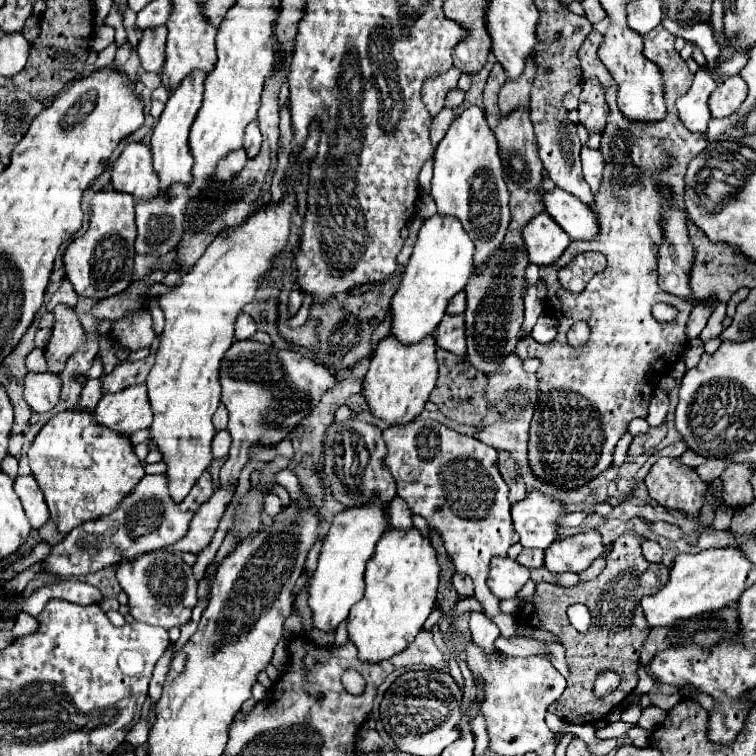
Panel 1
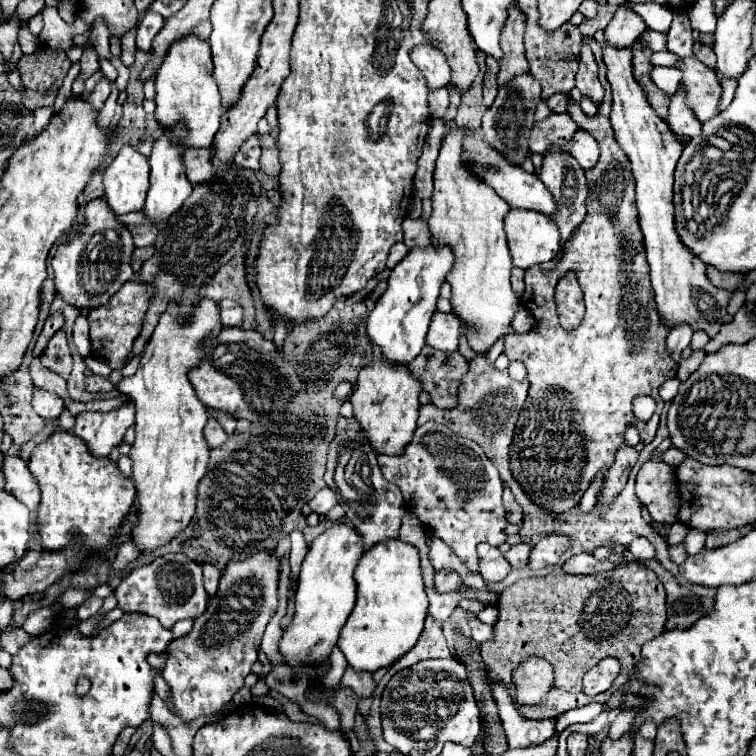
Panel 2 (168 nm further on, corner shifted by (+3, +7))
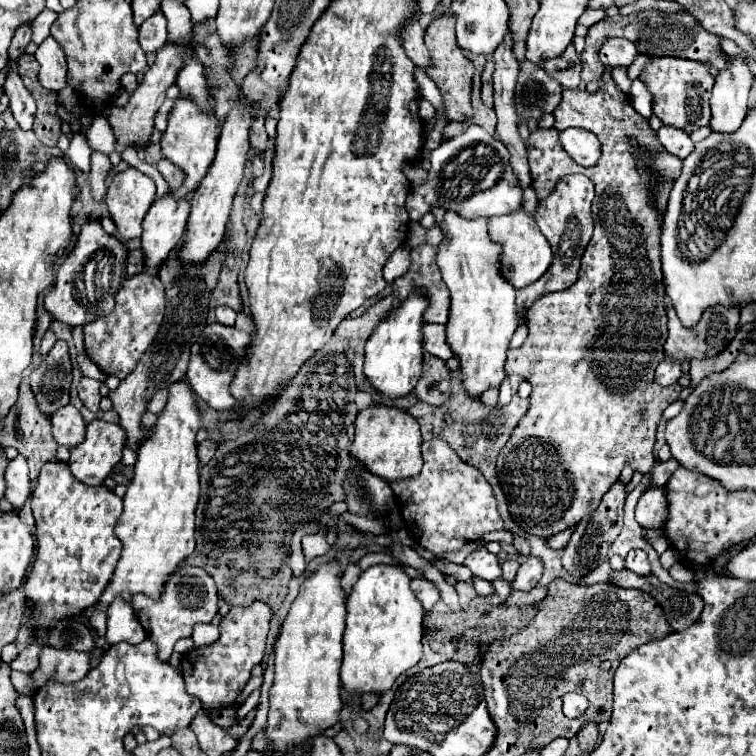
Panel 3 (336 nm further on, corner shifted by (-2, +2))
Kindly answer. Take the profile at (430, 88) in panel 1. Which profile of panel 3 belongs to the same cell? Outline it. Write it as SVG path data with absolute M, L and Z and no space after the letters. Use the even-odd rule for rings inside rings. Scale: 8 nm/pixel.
M410 20L404 30L404 50L418 68L422 68L424 72L430 68L430 54L424 44L424 30L420 28L418 20Z

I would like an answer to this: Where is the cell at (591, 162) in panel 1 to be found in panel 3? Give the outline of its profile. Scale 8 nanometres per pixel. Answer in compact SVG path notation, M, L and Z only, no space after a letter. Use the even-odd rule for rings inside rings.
M568 128L560 132L560 144L574 158L574 162L584 168L598 164L598 158L602 156L598 136L582 128Z

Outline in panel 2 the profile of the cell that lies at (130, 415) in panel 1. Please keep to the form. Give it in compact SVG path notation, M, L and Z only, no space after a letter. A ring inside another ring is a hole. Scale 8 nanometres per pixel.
M129 401L121 409L111 413L79 413L73 435L77 435L97 459L109 457L109 453L123 441L125 431L135 423L133 403Z

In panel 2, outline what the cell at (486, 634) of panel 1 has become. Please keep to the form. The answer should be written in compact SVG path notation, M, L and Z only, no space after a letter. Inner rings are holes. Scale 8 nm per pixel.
M489 683L489 687L491 687L491 693L497 701L501 723L505 725L505 731L507 731L509 749L541 745L541 743L545 743L547 739L553 737L555 721L551 721L551 719L531 721L531 719L521 717L519 711L509 701L509 695L507 695L505 687L501 687L499 683Z

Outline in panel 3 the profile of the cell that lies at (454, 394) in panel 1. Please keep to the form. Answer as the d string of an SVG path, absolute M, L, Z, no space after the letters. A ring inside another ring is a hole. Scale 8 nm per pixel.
M424 352L424 370L414 388L418 400L438 406L450 400L450 368L444 360Z

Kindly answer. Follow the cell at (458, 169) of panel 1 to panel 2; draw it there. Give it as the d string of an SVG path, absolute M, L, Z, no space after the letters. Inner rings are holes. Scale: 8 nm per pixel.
M453 127L445 137L437 165L435 165L435 191L433 191L433 213L429 217L431 243L437 247L449 247L455 255L455 263L447 273L451 285L451 311L465 325L469 347L477 355L485 355L495 341L509 335L511 321L521 307L521 301L511 289L511 257L503 219L509 205L479 179L473 179L469 167L461 163L461 141L467 129Z

